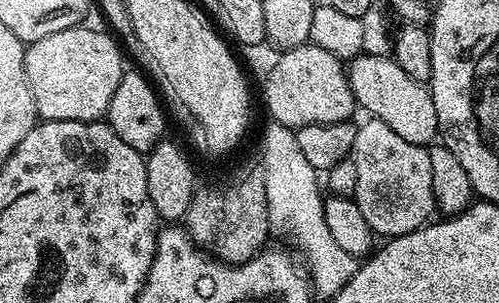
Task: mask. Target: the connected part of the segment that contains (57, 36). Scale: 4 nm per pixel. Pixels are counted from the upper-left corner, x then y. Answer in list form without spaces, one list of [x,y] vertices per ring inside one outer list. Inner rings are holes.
[[[86,25],[52,32],[52,36],[44,36],[25,47],[24,72],[39,119],[96,122],[107,117],[116,84],[120,84],[124,73],[122,50],[113,33]]]

